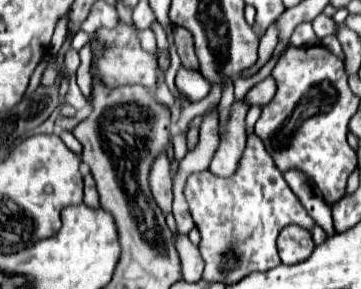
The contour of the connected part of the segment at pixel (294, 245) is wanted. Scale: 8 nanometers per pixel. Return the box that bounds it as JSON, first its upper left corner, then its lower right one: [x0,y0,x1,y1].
[278,225,314,265]

